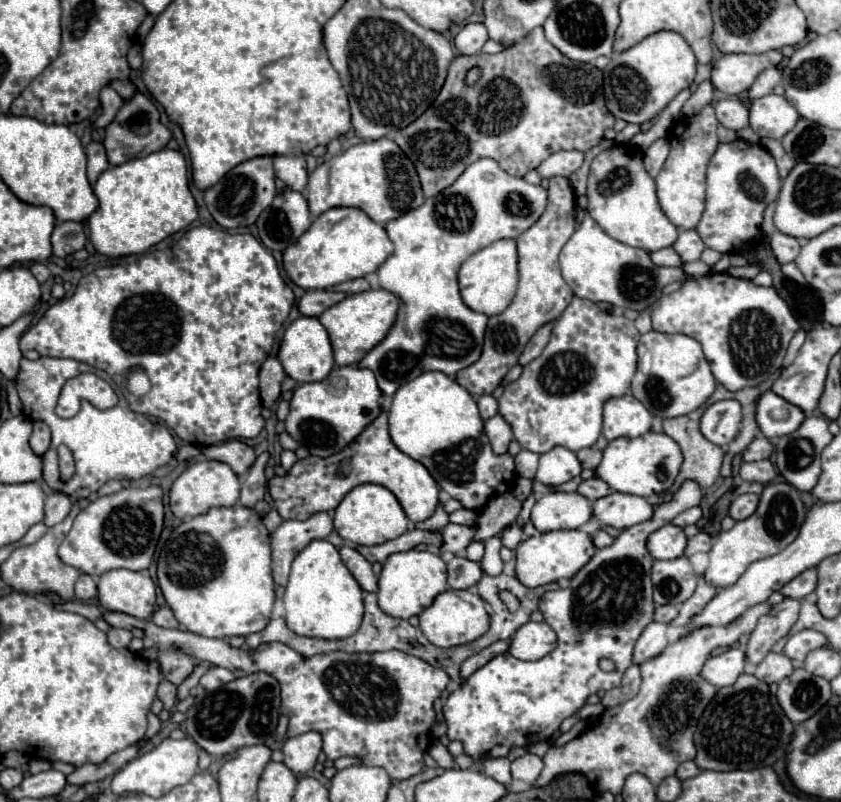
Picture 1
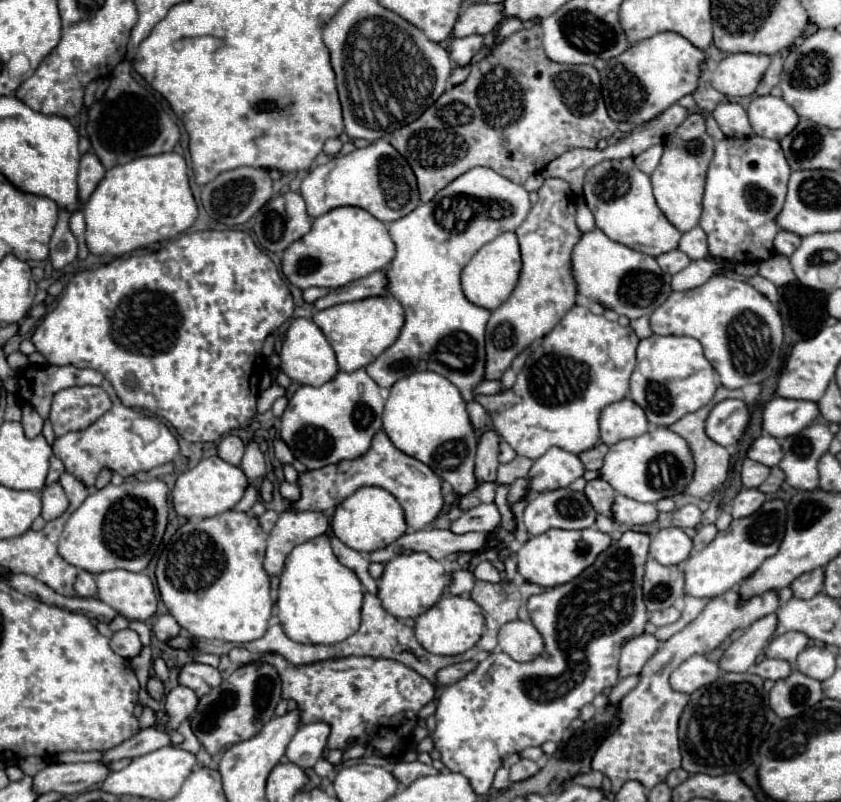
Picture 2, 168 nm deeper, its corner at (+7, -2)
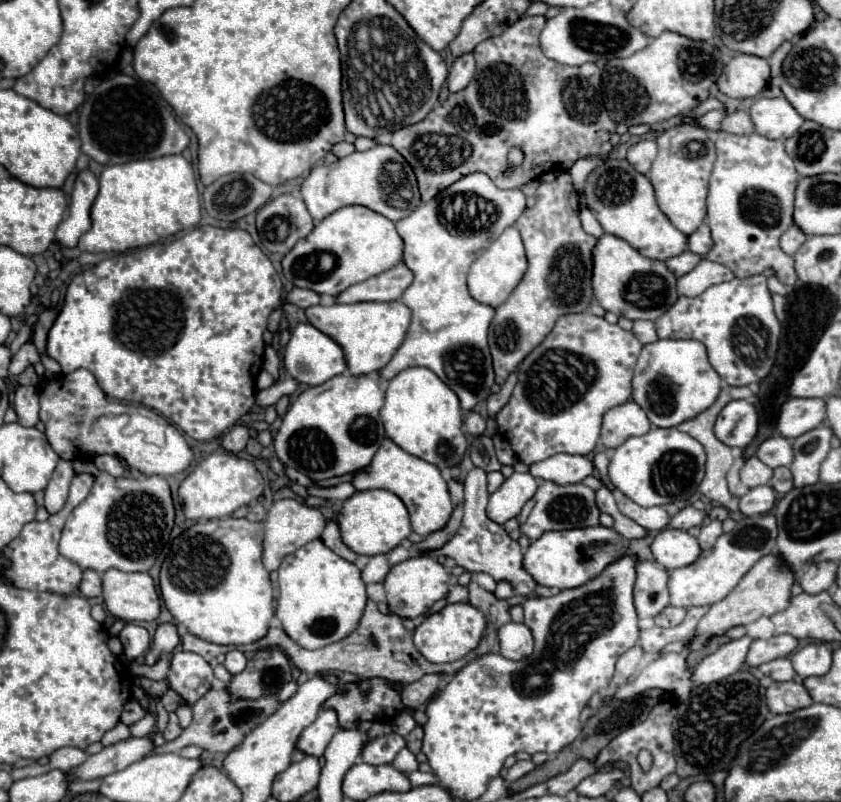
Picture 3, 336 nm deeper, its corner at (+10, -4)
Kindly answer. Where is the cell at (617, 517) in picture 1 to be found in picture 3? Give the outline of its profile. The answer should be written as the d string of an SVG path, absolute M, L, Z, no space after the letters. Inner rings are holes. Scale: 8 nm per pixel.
M616 491L616 503L618 503L618 509L626 517L630 517L632 521L636 521L646 531L660 531L660 529L668 527L670 517L664 511L664 507L640 507L632 499L628 499L626 495L622 495L618 491Z

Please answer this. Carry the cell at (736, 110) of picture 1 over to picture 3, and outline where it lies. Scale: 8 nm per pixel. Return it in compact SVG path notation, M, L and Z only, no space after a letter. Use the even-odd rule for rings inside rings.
M734 111L728 113L722 121L722 131L726 133L734 133L734 135L746 135L754 131L754 125L750 123L750 115L744 111Z

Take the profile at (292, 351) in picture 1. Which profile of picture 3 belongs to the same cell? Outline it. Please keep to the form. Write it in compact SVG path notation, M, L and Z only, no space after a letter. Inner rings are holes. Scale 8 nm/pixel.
M298 323L292 329L290 341L286 345L284 351L284 369L298 381L304 385L322 385L324 381L340 375L346 371L346 359L342 349L338 347L338 343L334 343L328 335L324 335L322 331L318 331L314 325L310 323Z

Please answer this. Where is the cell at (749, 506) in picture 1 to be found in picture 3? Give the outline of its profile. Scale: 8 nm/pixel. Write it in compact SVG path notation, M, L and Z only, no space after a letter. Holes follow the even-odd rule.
M770 485L754 487L740 497L740 513L750 517L758 513L768 513L776 501L776 491Z

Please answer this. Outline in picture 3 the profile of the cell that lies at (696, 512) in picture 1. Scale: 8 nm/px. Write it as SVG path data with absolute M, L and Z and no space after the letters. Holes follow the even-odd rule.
M684 507L680 509L672 519L670 519L670 527L674 529L690 529L694 525L702 525L702 519L704 519L704 511L698 511L694 507Z

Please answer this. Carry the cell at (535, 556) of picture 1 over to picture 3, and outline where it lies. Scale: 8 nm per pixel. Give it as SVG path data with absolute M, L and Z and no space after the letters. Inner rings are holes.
M596 525L596 527L570 529L570 531L546 531L542 537L530 543L528 551L524 553L522 565L538 585L570 589L570 587L580 587L582 583L590 581L608 563L622 557L624 553L628 551L626 551L622 537L614 529Z

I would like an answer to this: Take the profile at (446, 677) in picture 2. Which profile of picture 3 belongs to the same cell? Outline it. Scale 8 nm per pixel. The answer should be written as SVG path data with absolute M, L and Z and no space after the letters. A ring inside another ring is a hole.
M434 673L434 675L424 675L422 679L408 683L402 689L402 701L408 709L416 709L424 703L428 703L428 699L436 693L440 679L444 677L444 673Z

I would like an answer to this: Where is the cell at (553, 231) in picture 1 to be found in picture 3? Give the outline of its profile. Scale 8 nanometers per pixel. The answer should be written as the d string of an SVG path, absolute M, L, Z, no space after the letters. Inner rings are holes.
M562 173L560 177L556 177L550 183L540 183L540 187L536 191L536 205L526 209L520 215L520 219L516 221L516 229L520 231L522 243L526 249L528 269L526 269L522 281L518 283L518 287L512 291L512 295L496 309L496 315L490 323L488 345L490 345L492 359L494 359L494 373L496 373L498 385L502 385L506 381L506 377L518 367L518 363L534 347L538 347L538 343L542 343L542 339L552 331L558 317L562 317L566 313L586 311L588 305L594 301L592 285L590 285L590 277L592 277L592 253L590 251L596 243L596 237L584 233L580 219L578 219L578 209L580 209L578 193L574 191L574 187L570 183L570 175Z

